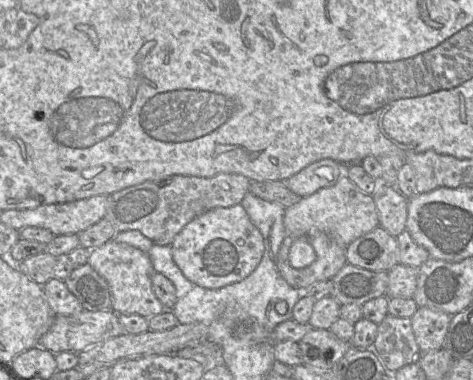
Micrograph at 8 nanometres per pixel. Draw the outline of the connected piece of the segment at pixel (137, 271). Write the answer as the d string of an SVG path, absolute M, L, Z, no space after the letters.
M111 240L90 251L87 262L109 285L112 310L117 314L139 314L145 318L162 313L165 307L156 297L151 277L155 272L149 256L128 244Z

